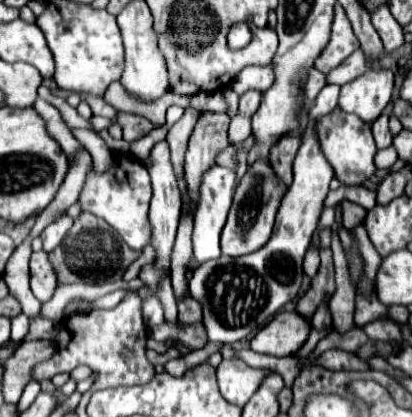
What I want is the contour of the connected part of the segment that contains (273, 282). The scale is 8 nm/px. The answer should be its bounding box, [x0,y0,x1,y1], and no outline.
[189,84,339,344]

